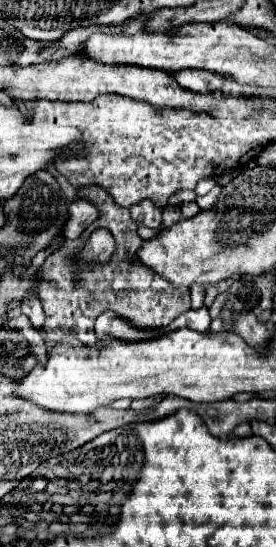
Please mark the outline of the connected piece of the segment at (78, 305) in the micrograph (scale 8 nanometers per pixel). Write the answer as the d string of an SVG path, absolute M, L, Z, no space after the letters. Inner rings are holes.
M61 248L55 254L51 254L41 266L45 280L39 284L37 298L45 308L45 328L49 330L61 330L65 334L91 332L97 316L105 310L115 312L119 318L125 318L135 328L155 330L167 326L185 310L189 310L189 292L173 288L171 282L165 282L161 276L157 276L153 270L145 266L133 266L129 258L119 258L117 262L109 262L101 268L93 264L91 278L87 278L85 282L73 282L71 272L63 266L67 254L69 252Z

